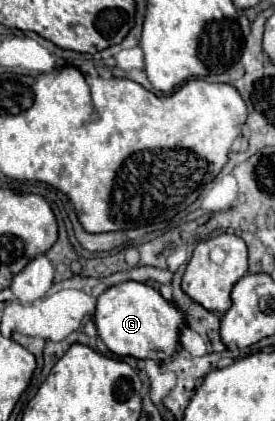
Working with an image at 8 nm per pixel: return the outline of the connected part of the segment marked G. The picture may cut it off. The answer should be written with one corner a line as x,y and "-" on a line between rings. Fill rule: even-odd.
124,281
108,287
98,297
94,323
98,335
114,355
164,363
170,361
180,347
180,331
186,327
186,313
174,301
166,301
152,285

